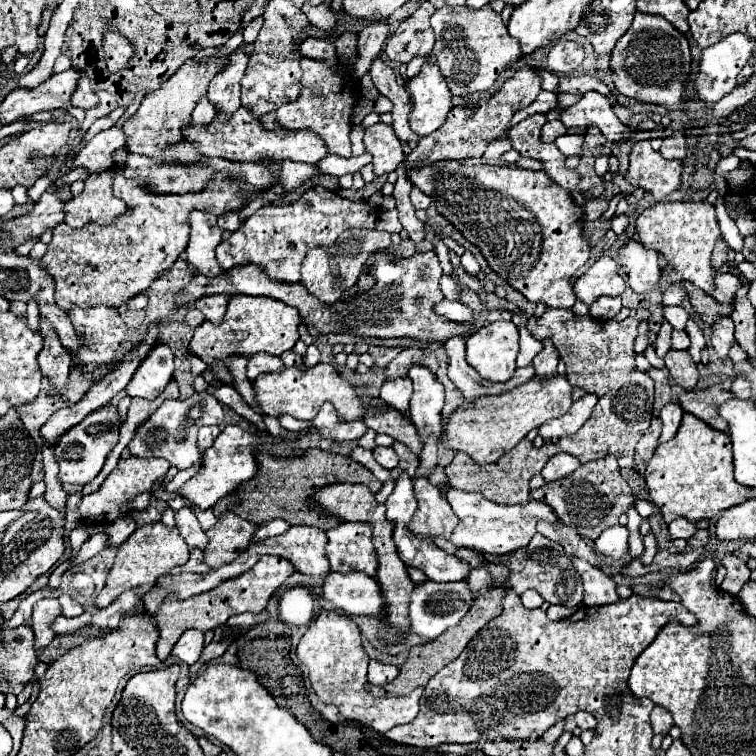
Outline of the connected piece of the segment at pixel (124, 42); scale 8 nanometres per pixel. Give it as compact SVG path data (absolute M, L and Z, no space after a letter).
M104 29L102 49L106 55L106 65L112 73L118 73L118 69L124 69L126 63L134 57L134 47L126 37L120 33L114 33L112 29Z

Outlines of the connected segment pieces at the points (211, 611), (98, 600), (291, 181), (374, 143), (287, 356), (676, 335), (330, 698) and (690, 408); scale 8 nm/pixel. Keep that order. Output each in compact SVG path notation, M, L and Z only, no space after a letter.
M262 557L252 569L248 569L246 573L228 579L226 583L220 583L216 589L210 589L206 593L200 593L196 597L190 599L178 599L174 593L170 593L164 603L160 605L160 609L154 613L154 619L158 623L158 631L160 631L160 639L158 639L158 659L166 661L172 647L176 645L176 641L180 639L180 635L188 629L200 629L200 631L208 631L208 629L216 629L218 625L226 623L230 617L240 615L240 613L260 613L266 609L270 595L286 581L286 577L290 577L296 571L296 567L284 559L284 557Z
M164 523L142 525L120 545L120 549L116 553L116 561L108 573L104 589L94 597L94 605L98 609L108 607L110 603L114 603L114 599L118 599L118 595L122 595L124 591L134 589L134 587L142 589L140 593L146 593L154 587L154 583L162 575L166 575L174 567L184 565L186 561L188 561L188 545L180 537L180 531L176 527L166 527Z
M284 161L282 169L280 169L280 177L276 183L272 183L270 187L282 185L286 191L292 191L296 187L300 187L308 177L320 175L318 171L314 171L314 165L306 165L306 163L294 163L294 161Z
M376 123L364 131L364 147L374 157L374 173L384 175L396 171L396 167L406 159L392 125Z
M284 351L284 353L280 355L280 359L284 361L284 365L286 365L286 367L298 367L298 369L306 371L306 365L304 365L302 357L300 357L300 355L296 355L294 351Z
M672 331L672 349L688 349L690 347L690 339L686 335L686 331Z
M322 611L308 627L304 637L298 643L298 659L310 669L310 683L320 697L322 703L332 703L340 709L346 719L358 721L362 725L372 727L378 733L386 733L396 725L404 725L414 721L418 715L418 701L422 697L422 687L412 691L410 695L386 695L374 697L366 687L366 671L368 671L368 657L362 649L360 629L358 625L338 611Z
M716 385L704 391L690 391L686 395L680 397L680 405L686 413L696 415L698 419L702 419L708 427L728 433L728 423L718 415L718 405L726 403L734 399L734 395L730 391L718 389Z

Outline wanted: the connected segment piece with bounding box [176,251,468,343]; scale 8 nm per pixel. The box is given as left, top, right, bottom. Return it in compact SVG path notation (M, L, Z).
M434 251L428 253L416 253L410 259L400 259L390 253L378 253L374 257L374 267L372 267L372 277L376 279L376 285L350 299L350 301L338 301L334 307L326 307L314 295L306 291L300 283L288 285L288 283L270 283L258 267L252 263L246 267L238 267L238 271L228 271L224 275L218 275L216 279L206 279L204 275L196 275L178 295L176 303L178 307L190 305L198 301L200 297L206 295L234 295L234 293L244 293L244 295L264 295L272 297L278 301L284 301L290 307L296 307L308 323L312 323L320 333L352 333L352 335L364 335L364 337L414 337L420 341L446 341L454 335L464 335L468 329L468 323L454 323L446 321L444 317L436 315L432 307L444 299L442 291L438 287L440 277L442 277L442 267L438 263L438 257Z

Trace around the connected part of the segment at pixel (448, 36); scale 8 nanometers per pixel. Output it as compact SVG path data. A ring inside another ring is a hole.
M484 5L482 9L442 7L432 15L432 29L436 33L432 55L436 57L436 63L446 77L452 95L462 97L492 89L506 65L518 61L518 41L508 35L500 13L492 11L490 5Z

